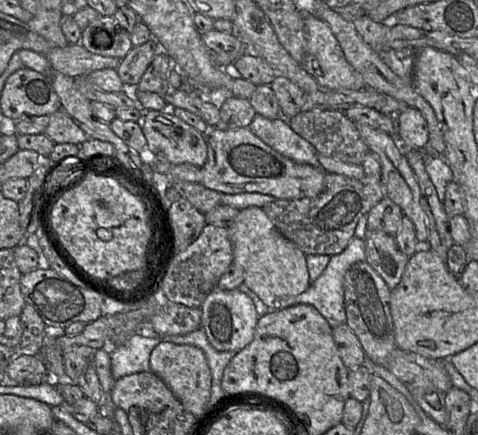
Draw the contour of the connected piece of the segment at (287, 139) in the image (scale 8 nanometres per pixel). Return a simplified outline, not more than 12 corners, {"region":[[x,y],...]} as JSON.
{"region":[[255,114],[250,130],[272,149],[319,167],[318,151],[283,117]]}

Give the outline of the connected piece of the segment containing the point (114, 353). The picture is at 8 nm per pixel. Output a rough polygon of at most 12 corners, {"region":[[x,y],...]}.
{"region":[[133,334],[109,347],[114,379],[149,371],[161,338]]}

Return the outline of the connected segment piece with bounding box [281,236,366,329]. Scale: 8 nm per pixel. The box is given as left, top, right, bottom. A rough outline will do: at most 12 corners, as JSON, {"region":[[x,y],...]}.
{"region":[[353,237],[323,273],[281,308],[310,304],[331,328],[346,323],[344,276],[366,261]]}

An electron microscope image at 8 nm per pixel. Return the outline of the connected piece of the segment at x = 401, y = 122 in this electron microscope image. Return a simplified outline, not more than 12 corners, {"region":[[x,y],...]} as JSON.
{"region":[[404,107],[397,133],[407,149],[423,150],[427,123],[420,111]]}

